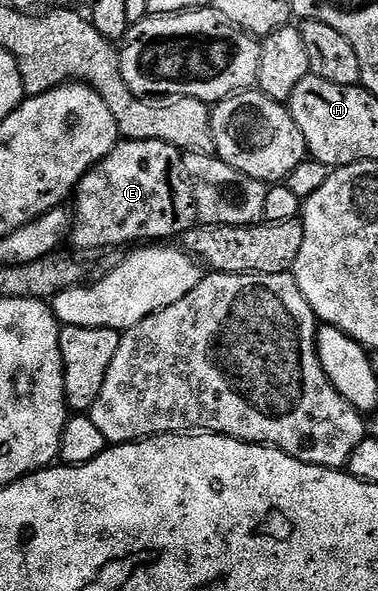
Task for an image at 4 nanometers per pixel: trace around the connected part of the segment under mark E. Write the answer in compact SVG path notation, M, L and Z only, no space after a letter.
M130 138L117 142L116 147L84 175L74 191L75 202L70 242L80 250L108 250L111 246L131 247L149 240L176 240L198 222L192 184L184 173L184 154L162 140Z

